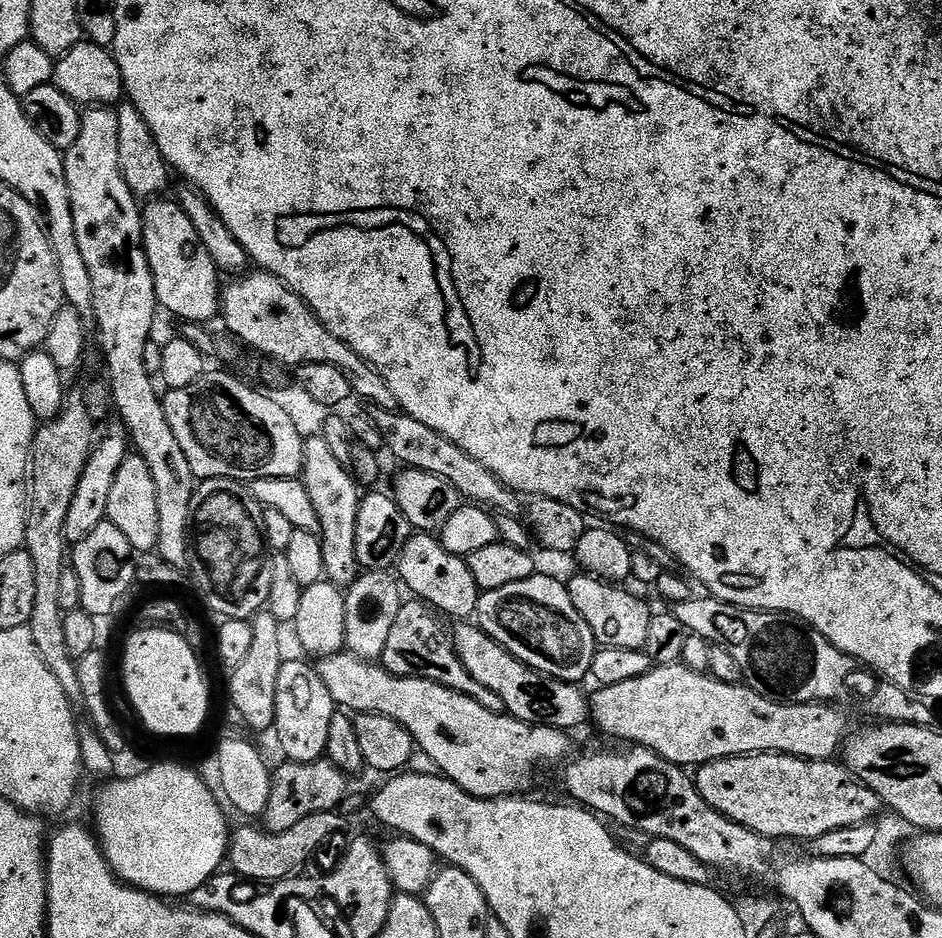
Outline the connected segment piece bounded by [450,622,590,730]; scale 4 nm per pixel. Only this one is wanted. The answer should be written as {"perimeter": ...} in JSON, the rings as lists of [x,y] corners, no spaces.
{"perimeter":[[[460,622],[455,627],[451,629],[450,635],[464,669],[484,687],[485,692],[496,695],[507,715],[517,716],[528,724],[551,724],[554,728],[565,730],[573,730],[584,719],[589,719],[590,700],[586,692],[584,696],[579,683],[559,680],[534,670],[510,650],[503,648],[490,634],[482,631],[475,622]]]}

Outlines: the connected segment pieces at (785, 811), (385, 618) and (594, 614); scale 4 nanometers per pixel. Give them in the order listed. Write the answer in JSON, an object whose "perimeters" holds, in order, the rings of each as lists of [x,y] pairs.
{"perimeters":[[[[757,752],[751,756],[727,756],[699,765],[694,779],[708,805],[734,822],[769,838],[793,836],[796,840],[815,842],[830,830],[871,821],[872,815],[882,808],[880,795],[856,779],[843,763],[836,762],[832,758],[806,760],[802,756],[786,756],[783,752]]],[[[364,570],[360,576],[344,592],[346,606],[346,634],[344,643],[347,651],[360,657],[361,660],[379,661],[386,650],[386,642],[390,642],[390,630],[394,626],[394,618],[398,618],[398,610],[402,603],[402,585],[395,575],[388,570]]],[[[579,574],[571,581],[567,581],[566,587],[570,594],[570,602],[586,618],[586,626],[596,635],[597,645],[605,648],[638,648],[643,649],[646,642],[646,633],[650,630],[653,609],[648,609],[644,600],[631,596],[624,586],[601,580],[591,574]]]]}

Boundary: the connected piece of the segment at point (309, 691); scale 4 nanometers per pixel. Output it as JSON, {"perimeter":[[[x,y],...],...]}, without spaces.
{"perimeter":[[[285,659],[284,665],[278,670],[278,698],[276,699],[276,722],[274,732],[280,735],[280,748],[287,759],[292,762],[314,762],[327,753],[330,738],[330,722],[337,715],[338,705],[332,700],[330,690],[326,690],[326,682],[319,671],[307,664],[309,661]]]}

